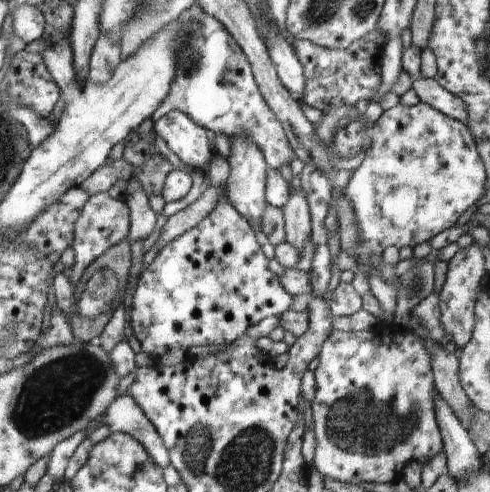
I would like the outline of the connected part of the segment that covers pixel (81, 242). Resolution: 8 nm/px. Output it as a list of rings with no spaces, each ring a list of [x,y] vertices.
[[[107,192],[91,195],[91,199],[84,205],[79,219],[75,225],[75,237],[73,251],[75,251],[75,263],[71,267],[71,277],[68,279],[73,289],[79,283],[88,265],[93,263],[102,253],[105,253],[113,244],[119,244],[121,239],[127,239],[130,228],[130,209],[121,199],[113,199]]]

